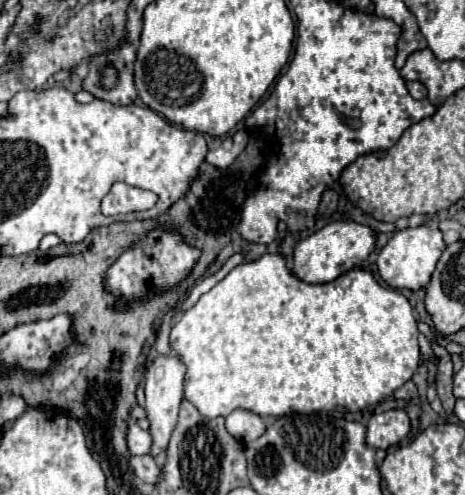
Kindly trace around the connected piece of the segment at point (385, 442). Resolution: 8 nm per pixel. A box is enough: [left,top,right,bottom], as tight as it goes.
[366,409,412,449]

